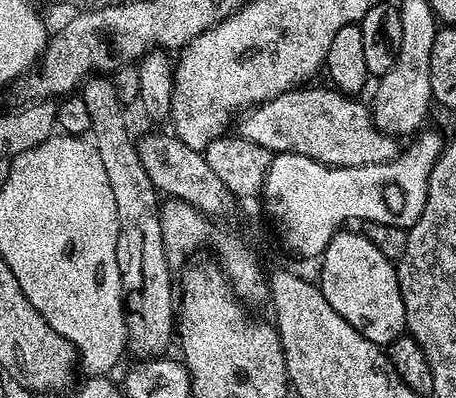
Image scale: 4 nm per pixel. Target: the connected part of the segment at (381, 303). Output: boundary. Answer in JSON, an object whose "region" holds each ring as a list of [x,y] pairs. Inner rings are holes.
{"region":[[[340,229],[323,251],[317,284],[325,300],[369,341],[380,345],[392,343],[407,330],[405,305],[401,301],[396,264],[369,241],[366,234]]]}

